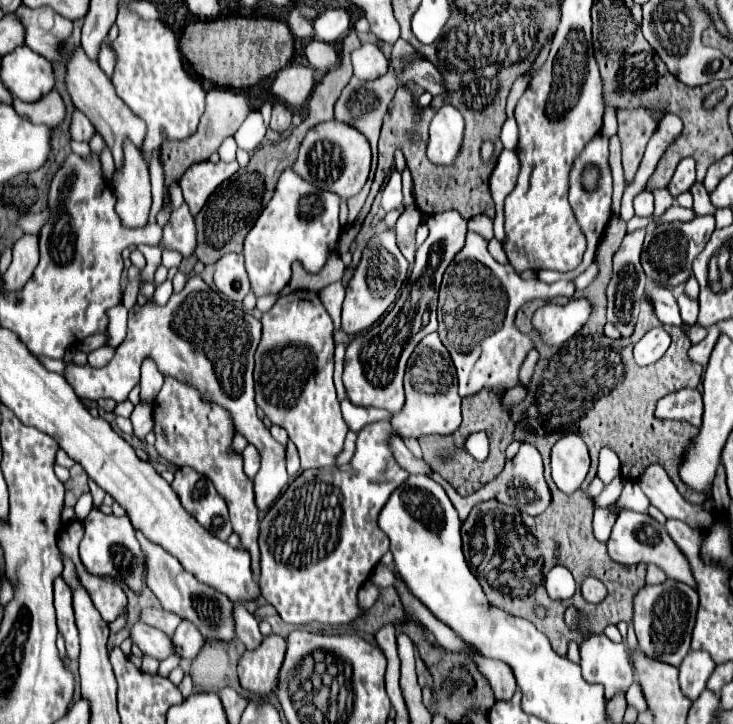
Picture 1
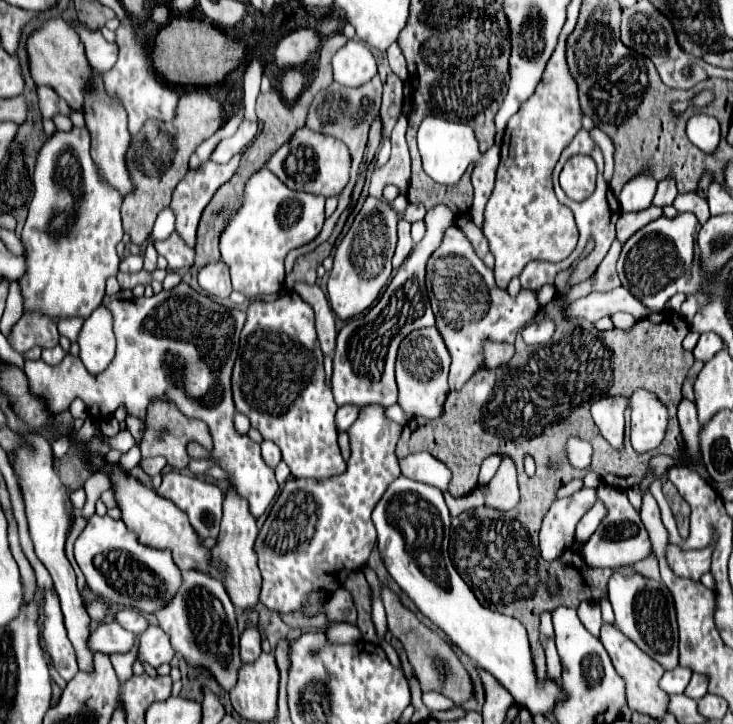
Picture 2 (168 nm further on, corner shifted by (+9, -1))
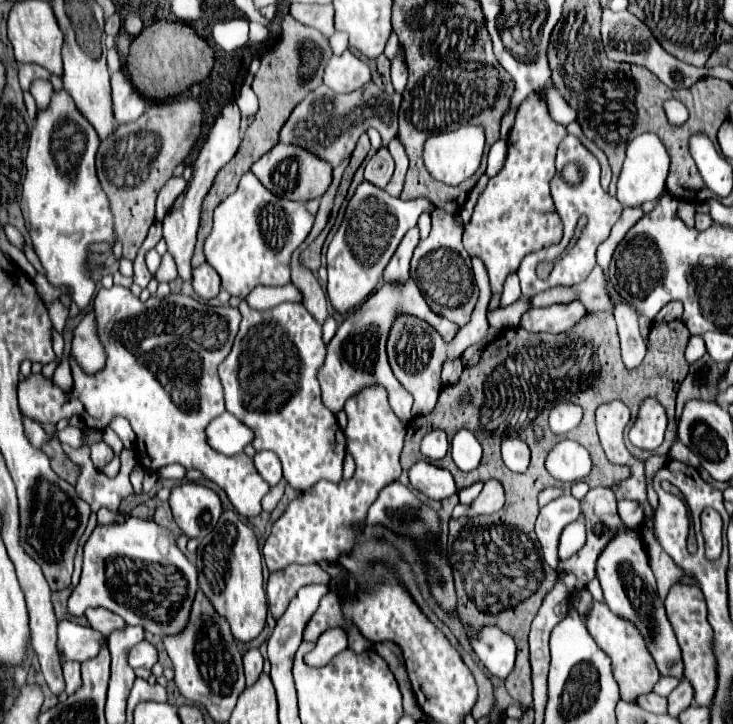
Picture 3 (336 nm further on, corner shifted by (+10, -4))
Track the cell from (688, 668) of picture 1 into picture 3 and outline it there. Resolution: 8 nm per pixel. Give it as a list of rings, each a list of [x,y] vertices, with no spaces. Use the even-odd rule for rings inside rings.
[[[662,676],[662,678],[656,682],[654,692],[660,694],[660,696],[668,696],[678,684],[680,684],[680,680],[676,680],[676,678],[672,678],[672,676]]]

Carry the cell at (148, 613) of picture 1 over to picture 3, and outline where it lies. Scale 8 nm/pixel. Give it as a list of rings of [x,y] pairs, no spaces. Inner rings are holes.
[[[90,608],[86,612],[86,618],[88,618],[88,622],[90,622],[90,626],[94,630],[98,630],[98,632],[102,632],[106,636],[120,630],[120,628],[126,628],[126,624],[124,624],[124,620],[120,616],[116,616],[110,610],[104,610],[104,608]]]

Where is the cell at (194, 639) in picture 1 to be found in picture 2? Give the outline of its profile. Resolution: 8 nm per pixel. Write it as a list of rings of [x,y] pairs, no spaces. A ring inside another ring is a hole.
[[[149,627],[145,633],[139,635],[141,645],[137,659],[141,663],[149,663],[151,667],[159,667],[163,663],[169,663],[173,659],[173,647],[169,645],[169,637],[165,637],[165,631],[161,627]]]

